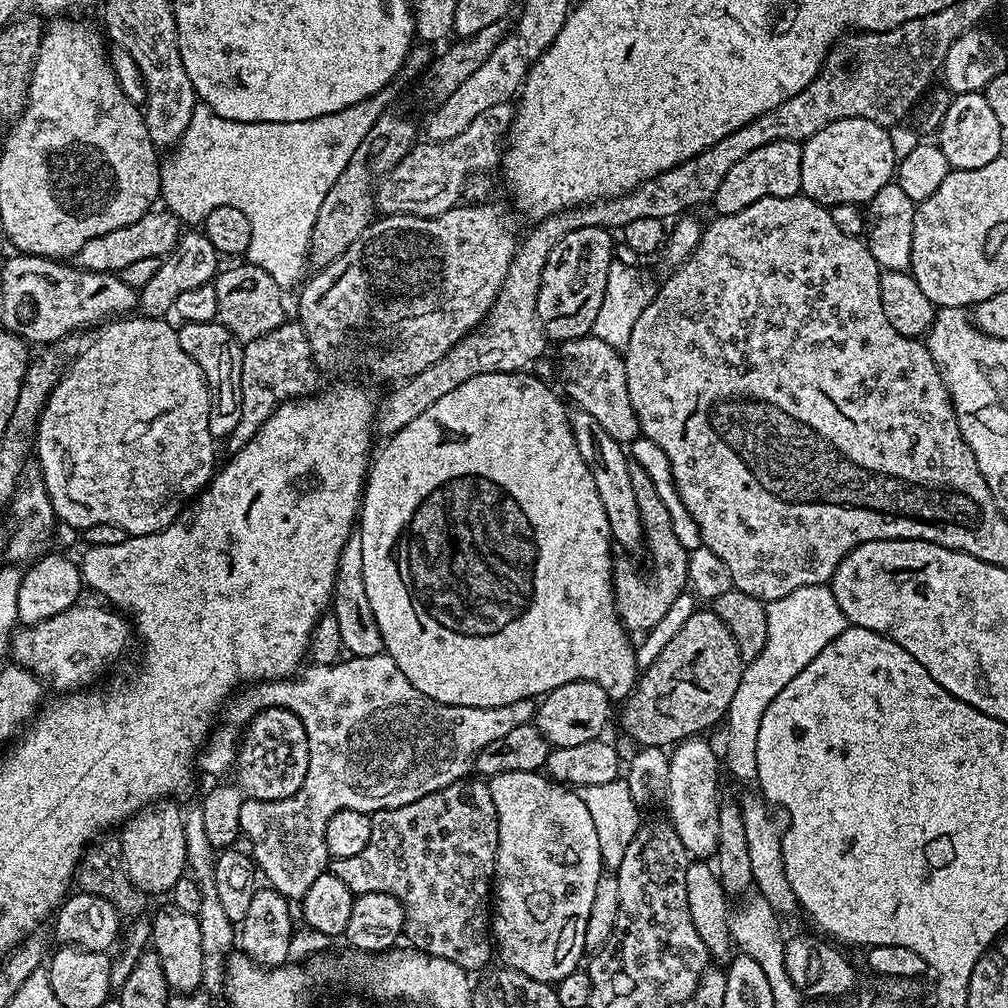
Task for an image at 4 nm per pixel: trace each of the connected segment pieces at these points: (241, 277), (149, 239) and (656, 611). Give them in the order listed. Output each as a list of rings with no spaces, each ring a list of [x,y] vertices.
[[[236,262],[233,264],[236,265],[233,268],[226,269],[225,272],[223,269],[214,280],[216,293],[218,294],[218,314],[216,315],[216,320],[224,324],[226,330],[230,330],[230,334],[241,342],[262,338],[262,334],[270,334],[270,330],[274,330],[280,324],[285,323],[285,293],[278,286],[278,282],[274,282],[274,278],[270,278],[270,274],[266,274],[266,270],[262,270],[257,264],[247,262]]]
[[[153,210],[138,218],[138,222],[130,222],[130,226],[122,226],[118,230],[110,230],[110,234],[90,238],[90,242],[86,242],[86,246],[76,252],[74,264],[85,272],[120,274],[126,266],[133,265],[134,262],[161,259],[173,252],[181,231],[182,222],[175,214],[167,210]]]
[[[634,462],[629,463],[628,469],[630,482],[634,485],[634,498],[638,498],[638,514],[642,514],[644,542],[646,553],[652,559],[652,573],[643,576],[638,569],[632,568],[630,561],[617,559],[612,569],[612,595],[616,597],[616,613],[625,629],[632,634],[645,634],[662,621],[671,603],[689,587],[689,552],[682,542],[678,542],[670,514],[666,506],[662,506],[662,497],[654,487],[654,482],[650,482],[650,474],[646,474],[646,470]]]

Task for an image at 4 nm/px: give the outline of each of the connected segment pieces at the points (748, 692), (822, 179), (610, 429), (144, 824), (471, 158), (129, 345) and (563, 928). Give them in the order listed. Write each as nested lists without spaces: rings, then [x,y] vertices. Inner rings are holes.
[[[828,584],[802,586],[798,590],[790,590],[786,598],[778,598],[767,605],[766,614],[766,646],[758,658],[747,661],[742,674],[742,682],[728,707],[728,715],[724,720],[726,726],[726,746],[722,748],[722,760],[728,770],[740,782],[755,783],[758,766],[758,731],[762,724],[762,714],[766,714],[766,706],[782,694],[782,690],[793,678],[798,678],[822,650],[838,634],[849,627],[848,620],[838,606],[838,598],[834,598]]]
[[[846,118],[842,122],[830,122],[818,134],[811,136],[802,144],[802,182],[800,192],[816,200],[819,204],[867,205],[882,190],[882,186],[893,183],[898,163],[898,151],[892,145],[892,136],[883,124],[875,124],[866,118]]]
[[[591,334],[579,336],[577,340],[565,340],[559,348],[560,380],[564,383],[565,392],[563,395],[569,401],[572,399],[576,408],[586,410],[586,414],[593,416],[598,426],[610,434],[610,438],[622,445],[631,445],[641,435],[641,431],[627,390],[626,366],[621,349],[612,348]]]
[[[157,802],[137,812],[119,833],[120,860],[134,886],[149,897],[171,893],[173,886],[186,874],[186,830],[184,812],[176,802]]]
[[[511,103],[499,104],[486,110],[486,114],[478,114],[478,118],[474,118],[474,122],[470,122],[470,126],[466,126],[466,130],[458,134],[458,138],[413,144],[406,158],[402,158],[402,162],[398,162],[398,166],[394,166],[394,170],[386,173],[377,183],[374,189],[375,207],[389,216],[437,216],[457,207],[461,203],[463,183],[468,176],[476,173],[491,173],[499,165],[508,130],[512,127],[513,115],[514,108]]]
[[[132,318],[113,319],[107,325],[109,328],[88,349],[85,347],[69,363],[58,386],[54,388],[50,398],[44,404],[40,421],[36,427],[34,456],[39,463],[40,472],[44,476],[44,485],[48,491],[52,508],[56,511],[56,519],[61,525],[69,524],[72,528],[83,530],[90,526],[105,524],[106,526],[118,526],[128,536],[145,536],[166,530],[166,526],[170,526],[180,517],[189,501],[199,496],[207,488],[209,480],[214,475],[214,469],[217,467],[217,441],[210,434],[212,403],[208,393],[208,384],[204,381],[204,375],[198,362],[194,362],[194,358],[190,358],[190,354],[186,354],[186,350],[182,350],[182,342],[178,342],[177,329],[171,328],[167,324],[169,321],[164,318],[128,319]]]
[[[515,772],[514,774],[498,774],[487,781],[490,798],[494,798],[494,810],[498,814],[498,854],[496,855],[496,875],[494,877],[494,915],[490,920],[490,928],[494,933],[494,944],[507,967],[518,970],[530,978],[540,980],[543,984],[555,985],[566,974],[577,971],[585,959],[584,939],[586,938],[586,921],[590,918],[590,905],[594,903],[594,890],[598,890],[598,882],[602,875],[600,851],[598,850],[598,834],[594,831],[594,821],[590,819],[590,810],[586,810],[586,802],[582,802],[579,791],[558,784],[555,780],[540,772]]]

